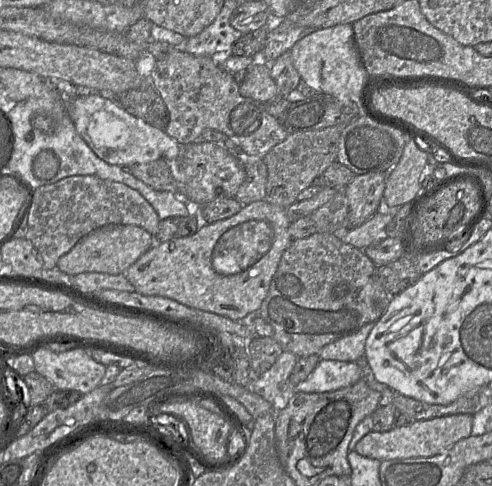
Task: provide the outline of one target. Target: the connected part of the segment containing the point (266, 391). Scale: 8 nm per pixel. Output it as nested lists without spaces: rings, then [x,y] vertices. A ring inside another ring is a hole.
[[[283,351],[275,363],[252,382],[252,390],[270,402],[275,412],[283,408],[296,392],[295,386],[289,385],[288,378],[297,360],[298,357],[295,354]]]

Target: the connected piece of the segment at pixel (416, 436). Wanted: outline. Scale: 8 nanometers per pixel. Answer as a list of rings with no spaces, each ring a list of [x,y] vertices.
[[[469,414],[416,420],[411,424],[394,427],[386,432],[372,431],[358,441],[354,451],[366,458],[379,461],[432,457],[451,448],[459,440],[471,436],[472,424],[473,415]]]

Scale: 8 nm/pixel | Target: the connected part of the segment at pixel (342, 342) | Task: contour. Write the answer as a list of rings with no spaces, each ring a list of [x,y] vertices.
[[[367,323],[355,333],[327,344],[319,353],[320,359],[355,362],[364,357],[365,343],[374,325]]]

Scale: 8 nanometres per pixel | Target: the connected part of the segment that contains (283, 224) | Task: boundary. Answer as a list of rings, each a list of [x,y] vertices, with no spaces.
[[[266,200],[252,202],[227,219],[203,223],[191,236],[156,242],[126,270],[125,275],[138,293],[167,297],[183,305],[238,321],[250,312],[259,311],[282,254],[293,241],[289,234],[290,224],[286,208]]]

